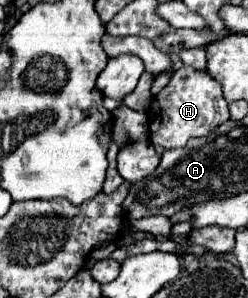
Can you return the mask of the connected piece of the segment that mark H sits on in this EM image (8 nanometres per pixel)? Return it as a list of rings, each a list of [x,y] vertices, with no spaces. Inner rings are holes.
[[[181,66],[171,72],[169,84],[155,96],[149,110],[149,134],[151,142],[163,148],[179,148],[185,146],[189,138],[197,138],[209,134],[217,126],[229,120],[227,102],[221,94],[221,84],[205,70],[197,70],[191,66]]]

